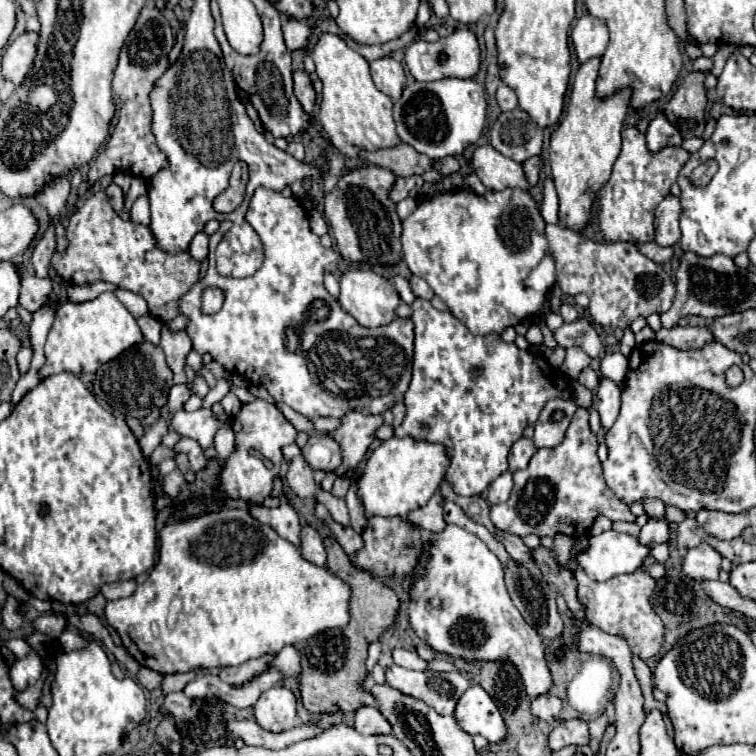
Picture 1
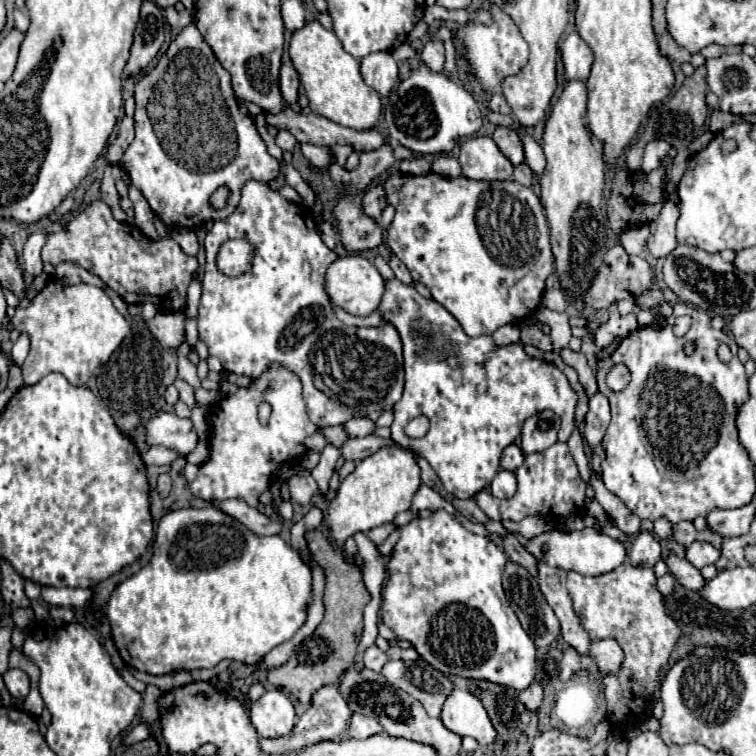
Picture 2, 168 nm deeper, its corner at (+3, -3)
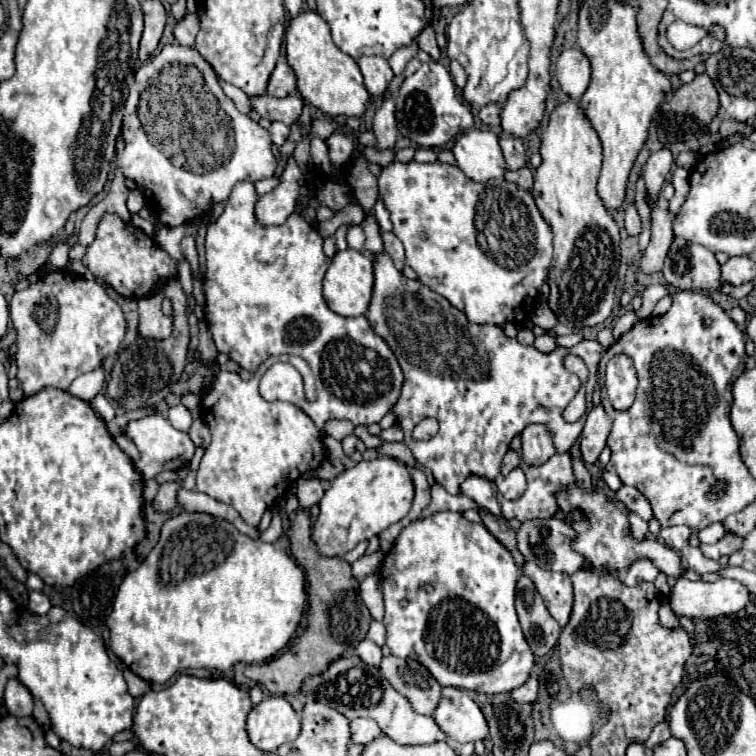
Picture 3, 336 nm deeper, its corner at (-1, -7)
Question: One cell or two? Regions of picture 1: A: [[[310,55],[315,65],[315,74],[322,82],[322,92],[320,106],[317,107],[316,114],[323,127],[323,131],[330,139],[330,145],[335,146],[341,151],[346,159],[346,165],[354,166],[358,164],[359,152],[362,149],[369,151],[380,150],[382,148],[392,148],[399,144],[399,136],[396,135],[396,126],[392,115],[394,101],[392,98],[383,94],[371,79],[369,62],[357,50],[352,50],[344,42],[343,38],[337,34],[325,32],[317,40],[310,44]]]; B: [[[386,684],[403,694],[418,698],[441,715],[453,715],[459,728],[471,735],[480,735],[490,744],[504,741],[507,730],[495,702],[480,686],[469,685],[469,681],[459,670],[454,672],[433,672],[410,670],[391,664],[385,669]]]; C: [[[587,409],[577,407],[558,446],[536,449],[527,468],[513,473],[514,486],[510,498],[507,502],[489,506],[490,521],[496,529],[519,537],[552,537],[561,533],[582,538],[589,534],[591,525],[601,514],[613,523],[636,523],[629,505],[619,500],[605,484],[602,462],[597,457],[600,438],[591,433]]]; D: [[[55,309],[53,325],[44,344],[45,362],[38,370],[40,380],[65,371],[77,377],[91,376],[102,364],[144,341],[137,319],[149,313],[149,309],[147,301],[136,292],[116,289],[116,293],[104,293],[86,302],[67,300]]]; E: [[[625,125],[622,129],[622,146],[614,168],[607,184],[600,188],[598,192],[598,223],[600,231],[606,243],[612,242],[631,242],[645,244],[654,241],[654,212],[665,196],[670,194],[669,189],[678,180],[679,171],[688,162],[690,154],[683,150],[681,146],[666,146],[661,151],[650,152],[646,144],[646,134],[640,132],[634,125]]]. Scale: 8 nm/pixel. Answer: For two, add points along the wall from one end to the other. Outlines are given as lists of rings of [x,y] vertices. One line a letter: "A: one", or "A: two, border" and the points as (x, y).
A: one
B: two, border (470, 685), (456, 701), (453, 714)
C: one
D: two, border (116, 293), (115, 296), (118, 301), (136, 319)
E: one

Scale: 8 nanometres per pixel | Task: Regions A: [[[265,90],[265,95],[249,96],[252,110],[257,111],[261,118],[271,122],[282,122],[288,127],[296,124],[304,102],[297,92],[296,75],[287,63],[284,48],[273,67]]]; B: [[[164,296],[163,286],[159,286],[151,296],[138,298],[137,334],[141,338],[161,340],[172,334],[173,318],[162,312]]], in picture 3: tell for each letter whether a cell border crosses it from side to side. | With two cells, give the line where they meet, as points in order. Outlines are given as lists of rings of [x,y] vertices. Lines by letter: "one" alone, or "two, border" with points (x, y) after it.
A: two, border (296, 92), (293, 91), (284, 96), (266, 94)
B: one

